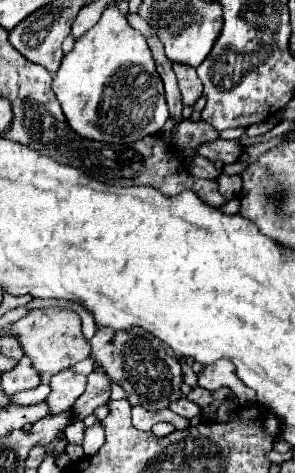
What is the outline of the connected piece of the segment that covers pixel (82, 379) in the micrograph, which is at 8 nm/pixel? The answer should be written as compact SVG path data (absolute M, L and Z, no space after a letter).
M71 368L57 372L51 378L51 394L47 398L47 404L51 408L51 414L65 412L73 406L73 402L85 392L87 376L73 372Z

